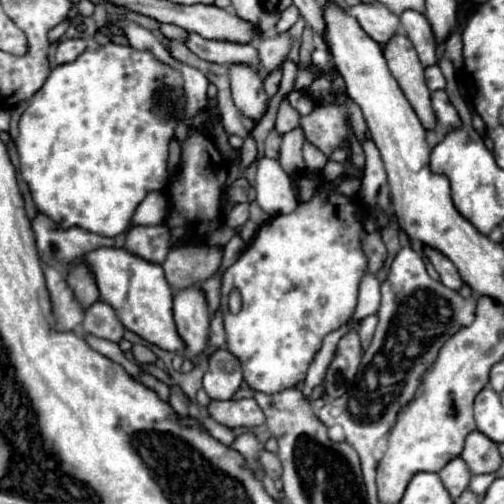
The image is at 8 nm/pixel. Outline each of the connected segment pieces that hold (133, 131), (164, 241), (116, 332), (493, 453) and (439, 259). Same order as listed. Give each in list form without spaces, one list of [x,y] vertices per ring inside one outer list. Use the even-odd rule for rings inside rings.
[[[106,43],[106,45],[100,45],[96,49],[86,49],[72,63],[64,63],[64,65],[54,67],[52,73],[48,75],[46,83],[42,85],[42,89],[30,99],[30,105],[22,113],[20,125],[18,125],[20,135],[16,139],[16,149],[18,149],[18,155],[20,155],[18,171],[30,187],[36,209],[46,213],[48,217],[52,217],[62,229],[80,227],[80,229],[86,229],[86,231],[92,231],[92,233],[98,233],[98,235],[104,235],[104,237],[116,237],[116,235],[124,233],[130,227],[132,215],[134,215],[136,207],[140,205],[140,201],[150,191],[160,191],[168,183],[168,145],[174,139],[174,129],[178,127],[178,123],[186,121],[186,113],[184,113],[186,107],[184,105],[186,105],[186,93],[184,93],[182,73],[172,69],[170,65],[158,61],[150,51],[138,51],[130,45]]]
[[[164,223],[134,225],[126,235],[126,249],[152,263],[164,263],[170,247],[170,231]]]
[[[98,301],[88,307],[82,327],[90,335],[116,341],[116,343],[124,337],[124,325],[120,323],[116,311],[104,301]]]
[[[474,431],[466,437],[466,445],[460,457],[466,461],[472,475],[494,473],[502,467],[502,455],[498,451],[498,443],[494,443],[480,431]]]
[[[424,247],[424,251],[426,251],[426,255],[430,257],[434,269],[438,271],[440,281],[442,281],[446,287],[450,287],[450,289],[460,291],[462,285],[464,285],[464,281],[460,279],[460,275],[458,275],[454,263],[452,263],[450,259],[446,259],[446,257],[444,257],[442,253],[438,253],[438,251],[432,251],[432,249],[428,249],[428,247]]]

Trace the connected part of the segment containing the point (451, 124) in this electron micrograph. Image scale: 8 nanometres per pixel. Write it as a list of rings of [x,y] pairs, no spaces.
[[[434,91],[432,93],[432,107],[436,111],[436,117],[438,121],[448,127],[448,129],[454,129],[454,127],[460,127],[460,117],[456,113],[456,109],[452,107],[452,103],[448,101],[448,95],[446,91]]]

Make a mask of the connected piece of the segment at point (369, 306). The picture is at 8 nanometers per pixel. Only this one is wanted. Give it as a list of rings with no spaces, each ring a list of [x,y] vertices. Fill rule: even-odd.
[[[369,272],[365,273],[359,286],[358,309],[352,319],[362,321],[364,317],[374,315],[378,311],[381,300],[380,285],[380,281],[375,276]]]

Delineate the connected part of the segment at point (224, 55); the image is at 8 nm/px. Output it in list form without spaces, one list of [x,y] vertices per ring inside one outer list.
[[[188,33],[186,47],[200,59],[218,65],[248,65],[258,67],[258,49],[252,43],[232,43],[232,41],[212,41],[198,33]]]

